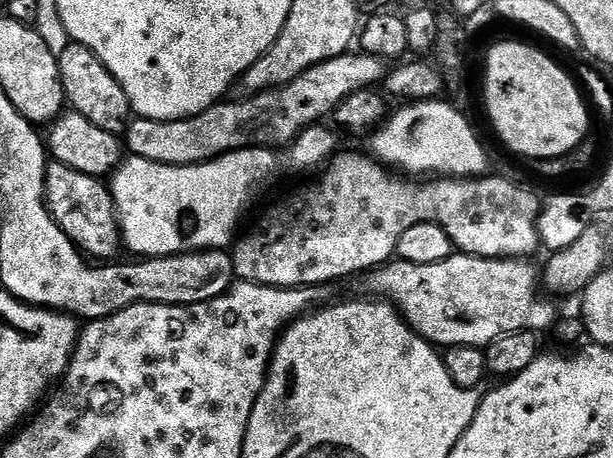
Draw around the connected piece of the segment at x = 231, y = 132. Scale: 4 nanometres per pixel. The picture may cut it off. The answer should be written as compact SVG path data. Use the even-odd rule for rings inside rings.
M346 53L339 57L331 57L331 61L323 61L295 77L282 87L273 87L269 91L259 93L250 99L234 99L219 101L213 107L208 107L203 113L199 113L190 119L168 119L167 121L155 121L154 119L134 118L123 132L123 143L130 156L147 161L155 161L163 165L175 165L186 167L192 163L210 163L212 159L218 159L239 149L248 147L267 147L270 149L285 149L298 139L309 127L316 127L322 121L328 120L333 110L351 95L359 91L367 91L384 84L387 74L386 60L364 53Z

